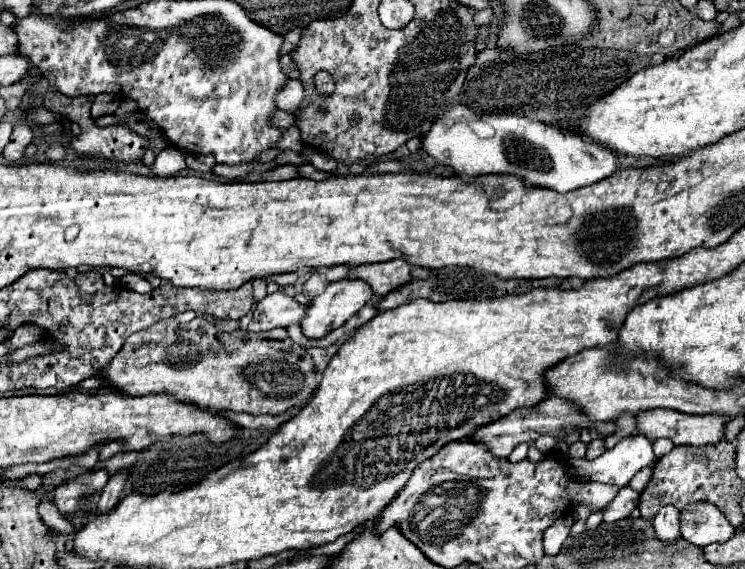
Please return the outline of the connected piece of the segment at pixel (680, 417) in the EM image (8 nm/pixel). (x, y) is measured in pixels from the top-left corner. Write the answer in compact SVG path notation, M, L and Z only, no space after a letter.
M642 410L636 416L636 430L648 440L668 438L674 444L716 444L724 438L722 416L690 416L674 410Z

